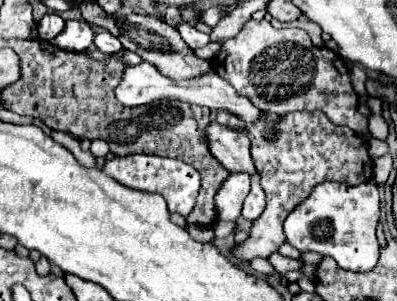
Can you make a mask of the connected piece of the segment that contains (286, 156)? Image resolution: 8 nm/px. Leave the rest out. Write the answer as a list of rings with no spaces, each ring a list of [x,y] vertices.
[[[295,112],[275,120],[267,118],[247,126],[247,134],[251,138],[255,170],[259,172],[261,186],[267,194],[267,206],[263,214],[253,220],[249,238],[231,248],[231,256],[241,262],[249,262],[253,258],[269,258],[273,252],[277,252],[281,242],[285,242],[283,220],[301,200],[309,196],[313,186],[327,180],[357,186],[365,180],[371,180],[373,176],[373,160],[367,152],[367,140],[345,126],[331,124],[329,118],[321,112]]]

